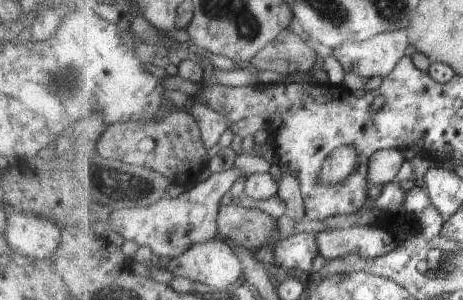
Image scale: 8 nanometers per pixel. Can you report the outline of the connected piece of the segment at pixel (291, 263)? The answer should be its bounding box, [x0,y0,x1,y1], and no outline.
[273,232,321,271]

